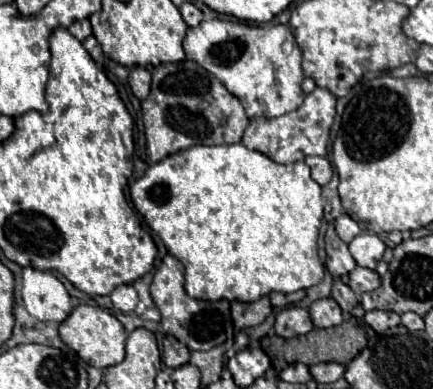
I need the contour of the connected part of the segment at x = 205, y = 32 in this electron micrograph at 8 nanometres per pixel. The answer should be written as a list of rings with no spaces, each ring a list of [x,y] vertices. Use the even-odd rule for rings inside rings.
[[[213,19],[213,21],[203,21],[197,27],[191,27],[185,35],[183,49],[185,57],[189,61],[197,61],[205,71],[213,73],[227,89],[233,93],[245,107],[247,117],[279,117],[289,111],[295,111],[303,103],[303,73],[301,73],[301,49],[289,31],[287,25],[271,25],[271,27],[251,27],[245,25],[245,35],[239,29],[239,23],[233,21],[223,21],[223,19]]]

